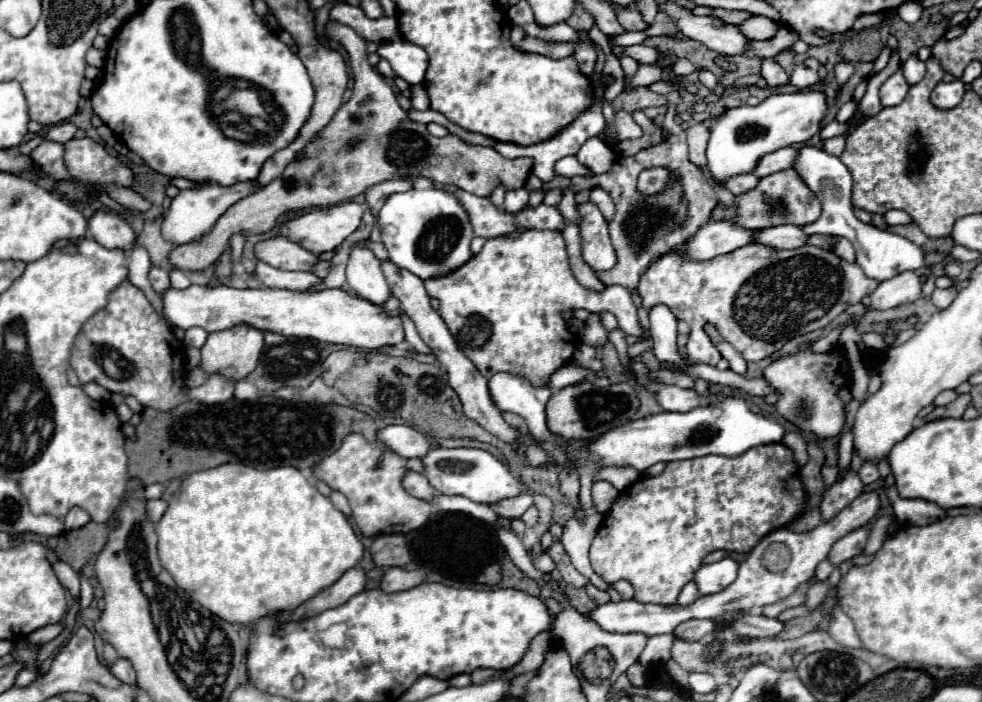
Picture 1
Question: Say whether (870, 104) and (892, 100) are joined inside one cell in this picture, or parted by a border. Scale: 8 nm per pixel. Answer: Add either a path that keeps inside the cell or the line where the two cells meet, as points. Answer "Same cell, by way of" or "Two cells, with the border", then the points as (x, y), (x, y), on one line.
Two cells, with the border (883, 107), (879, 97), (880, 86), (882, 86), (882, 84), (892, 74), (894, 74), (896, 70), (898, 70), (899, 63), (901, 63)

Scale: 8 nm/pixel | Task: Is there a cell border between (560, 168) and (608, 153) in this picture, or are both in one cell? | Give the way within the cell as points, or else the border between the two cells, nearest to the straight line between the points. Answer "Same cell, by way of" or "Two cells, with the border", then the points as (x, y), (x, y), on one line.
Two cells, with the border (575, 156), (576, 160), (578, 160), (580, 164), (583, 164), (585, 167), (587, 167), (587, 169), (590, 170), (590, 172), (593, 175)

